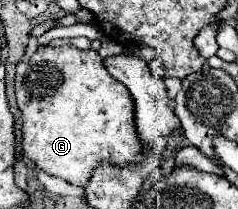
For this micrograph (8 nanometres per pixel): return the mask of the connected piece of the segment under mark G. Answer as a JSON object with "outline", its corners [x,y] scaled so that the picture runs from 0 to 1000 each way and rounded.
{"outline":[[[176,215],[134,273],[92,273],[67,321],[67,483],[92,541],[92,713],[101,742],[185,828],[252,847],[319,895],[361,895],[420,780],[563,789],[605,751],[613,703],[588,684],[563,589],[563,502],[538,426],[504,407],[429,311],[429,273],[387,234],[202,225]]]}

